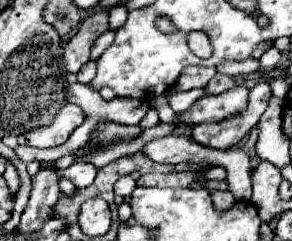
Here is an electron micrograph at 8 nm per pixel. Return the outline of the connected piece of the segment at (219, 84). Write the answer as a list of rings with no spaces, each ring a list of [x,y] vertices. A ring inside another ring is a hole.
[[[216,74],[216,76],[210,80],[210,84],[208,84],[206,92],[210,92],[210,94],[220,94],[220,92],[230,90],[230,88],[234,88],[234,86],[236,86],[234,78],[224,76],[224,74]]]

